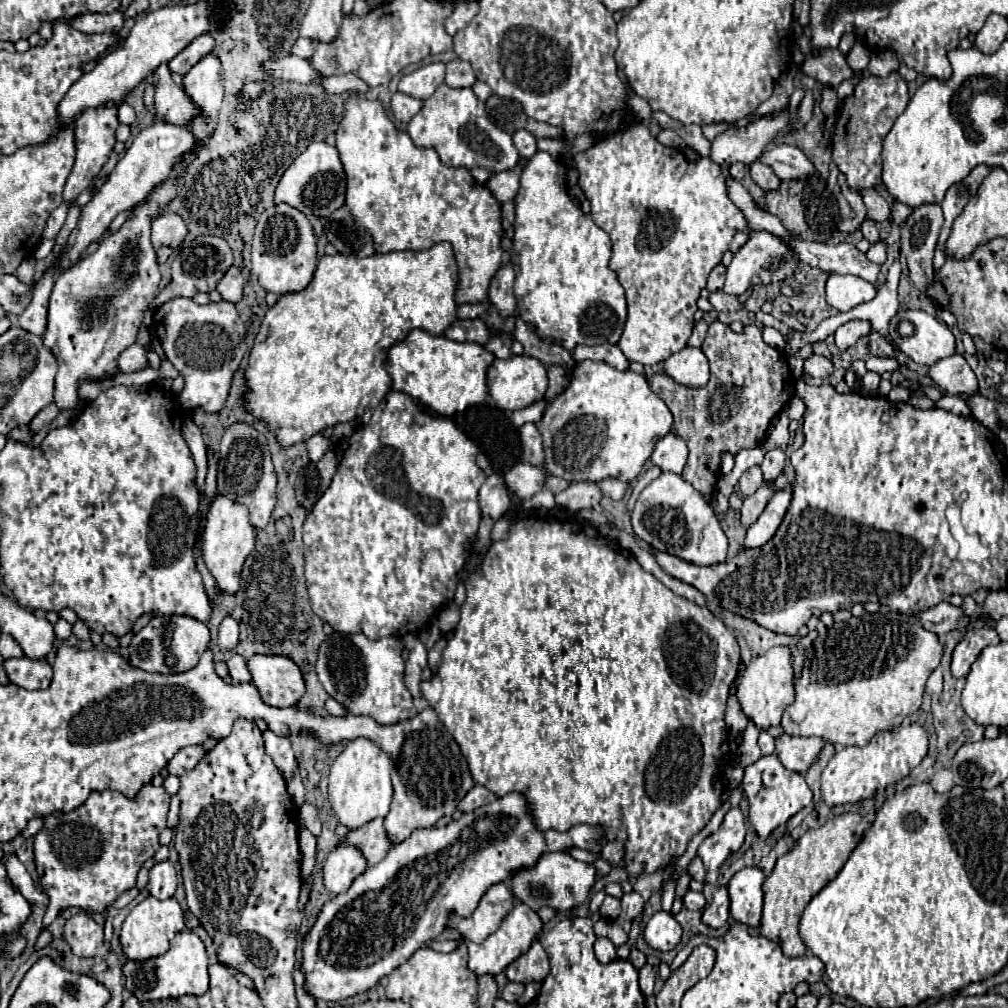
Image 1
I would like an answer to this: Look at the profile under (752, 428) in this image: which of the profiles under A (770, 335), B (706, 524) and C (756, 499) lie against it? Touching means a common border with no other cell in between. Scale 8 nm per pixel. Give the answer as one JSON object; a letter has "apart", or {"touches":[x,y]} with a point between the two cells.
{"A":{"touches":[767,343]},"B":{"touches":[694,487]},"C":"apart"}

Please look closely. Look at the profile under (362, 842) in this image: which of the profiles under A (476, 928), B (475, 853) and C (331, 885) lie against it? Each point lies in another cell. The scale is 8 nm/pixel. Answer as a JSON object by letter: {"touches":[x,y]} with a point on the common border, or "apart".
{"A":"apart","B":{"touches":[383,858]},"C":{"touches":[359,849]}}

